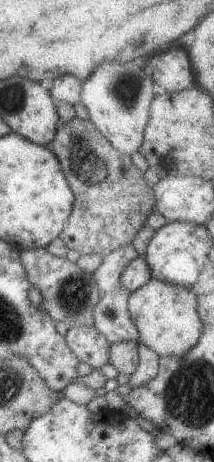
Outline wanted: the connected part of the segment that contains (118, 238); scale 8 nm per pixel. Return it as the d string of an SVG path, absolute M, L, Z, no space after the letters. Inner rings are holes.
M78 117L59 124L51 141L51 150L60 162L61 170L74 196L67 224L58 236L63 244L81 255L99 254L104 257L112 250L131 243L151 211L155 209L155 201L154 190L145 183L143 173L131 163L129 155L115 150L90 120Z

